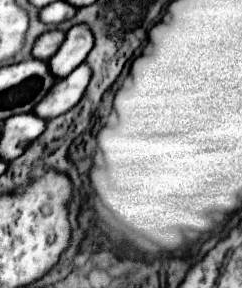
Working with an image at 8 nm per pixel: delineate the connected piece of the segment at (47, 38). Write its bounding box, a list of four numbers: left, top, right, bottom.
[31,31,65,61]

